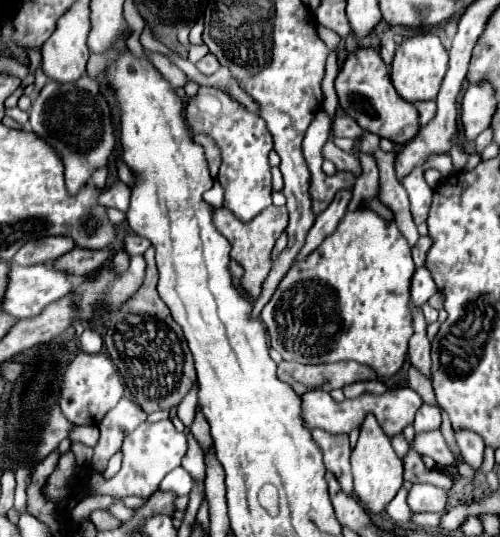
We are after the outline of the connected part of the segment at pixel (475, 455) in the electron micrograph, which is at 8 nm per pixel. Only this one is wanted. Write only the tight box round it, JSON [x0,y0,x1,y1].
[456,432,484,470]

